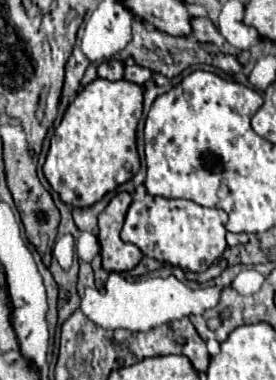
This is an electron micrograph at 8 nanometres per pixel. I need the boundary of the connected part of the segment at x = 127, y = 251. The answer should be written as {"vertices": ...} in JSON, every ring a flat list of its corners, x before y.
{"vertices":[[120,192,110,200,110,204,98,216,100,256,102,256,102,266,108,272,132,270,142,258,142,252,138,246,126,244,120,240,120,230,130,202,132,202,132,196,128,192]]}

